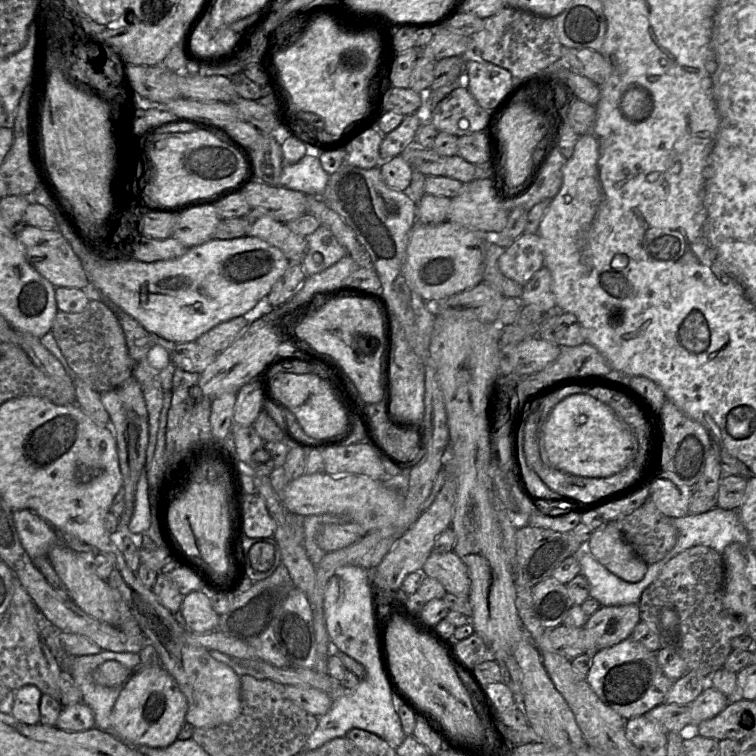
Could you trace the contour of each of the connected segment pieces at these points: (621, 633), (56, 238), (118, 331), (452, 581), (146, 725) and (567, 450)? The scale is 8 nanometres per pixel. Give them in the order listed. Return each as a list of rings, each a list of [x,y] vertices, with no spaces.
[[[639,604],[601,607],[583,626],[587,652],[597,652],[629,638],[640,621]]]
[[[26,225],[17,234],[17,239],[30,265],[55,288],[67,287],[83,289],[89,284],[89,278],[80,259],[74,253],[69,242],[57,229],[47,230]]]
[[[91,300],[80,313],[58,310],[51,332],[69,367],[98,393],[116,389],[132,376],[134,362],[128,354],[123,330],[103,301]]]
[[[454,551],[431,553],[423,565],[427,577],[438,580],[447,593],[459,597],[469,597],[471,580],[467,566]]]
[[[161,666],[139,667],[124,683],[111,713],[115,737],[128,745],[154,748],[170,746],[186,722],[188,703],[175,679]]]
[[[586,393],[570,395],[550,411],[542,430],[541,456],[552,467],[583,477],[609,477],[625,469],[636,454],[636,438],[605,403]]]

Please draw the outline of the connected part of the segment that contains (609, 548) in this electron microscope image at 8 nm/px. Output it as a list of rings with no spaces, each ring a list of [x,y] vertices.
[[[614,521],[605,522],[586,543],[586,550],[620,579],[637,583],[645,576],[648,565],[626,542]]]

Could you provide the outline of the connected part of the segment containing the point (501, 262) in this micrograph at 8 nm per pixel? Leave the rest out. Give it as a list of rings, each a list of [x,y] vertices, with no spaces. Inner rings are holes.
[[[521,234],[505,248],[498,259],[498,266],[503,275],[524,286],[544,266],[539,235]]]

